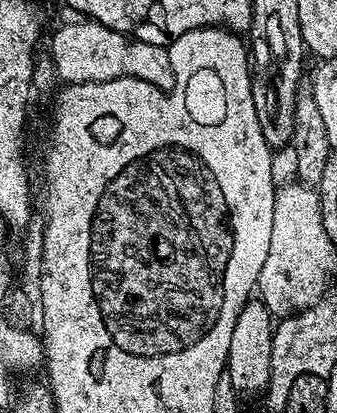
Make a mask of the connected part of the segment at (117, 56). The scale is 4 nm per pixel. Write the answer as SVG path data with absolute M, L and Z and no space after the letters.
M87 18L77 19L77 24L64 24L52 36L52 49L50 55L56 67L57 77L64 84L91 84L97 80L113 80L123 76L133 76L142 82L150 82L150 86L161 88L168 92L174 86L174 66L170 66L170 54L167 47L162 44L151 44L132 37L122 32L115 32L102 26L96 20Z

